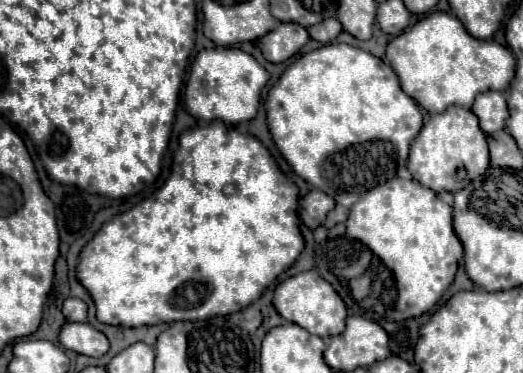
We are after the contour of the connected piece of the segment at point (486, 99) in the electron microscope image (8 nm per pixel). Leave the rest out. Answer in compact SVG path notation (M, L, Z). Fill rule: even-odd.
M482 92L474 100L472 112L480 120L484 134L494 134L504 128L506 122L506 98L502 92Z

